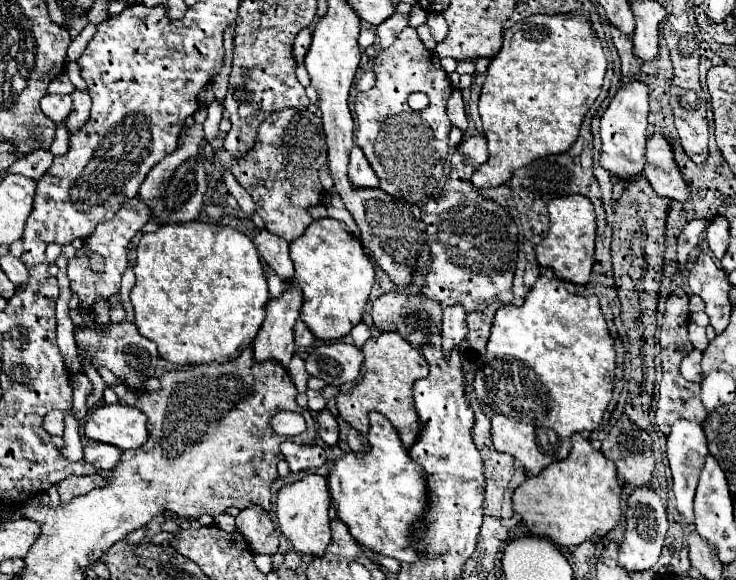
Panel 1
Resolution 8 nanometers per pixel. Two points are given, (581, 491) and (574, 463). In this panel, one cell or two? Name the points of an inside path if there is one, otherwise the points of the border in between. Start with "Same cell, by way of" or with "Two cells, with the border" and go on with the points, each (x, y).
Same cell, by way of (576, 477)

